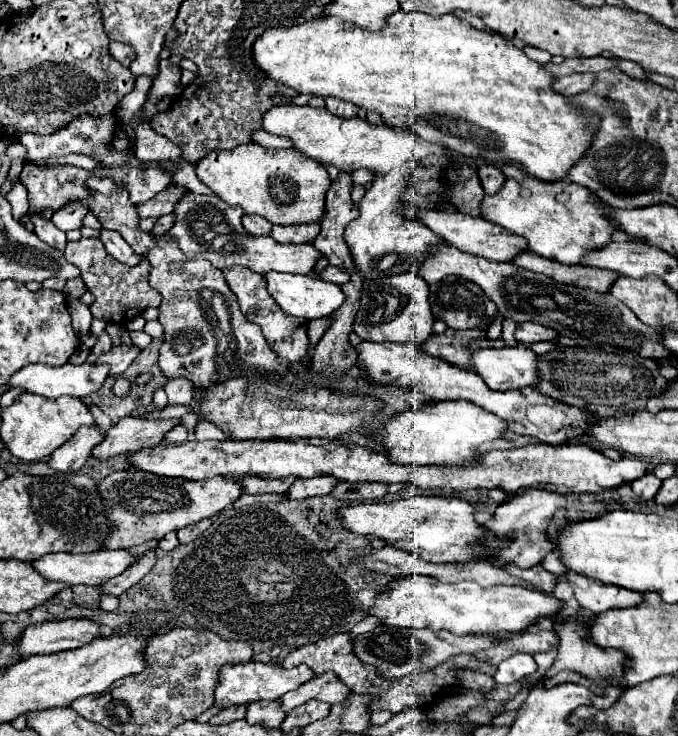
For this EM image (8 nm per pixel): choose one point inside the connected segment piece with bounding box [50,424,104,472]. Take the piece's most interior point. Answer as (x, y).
(72, 457)

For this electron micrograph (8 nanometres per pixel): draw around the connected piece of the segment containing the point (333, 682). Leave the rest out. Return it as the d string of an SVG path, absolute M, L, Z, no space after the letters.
M326 672L322 676L314 676L306 684L302 684L298 690L292 690L280 698L284 712L290 712L298 706L302 706L308 700L320 700L328 704L344 704L346 698L352 694L352 690L338 680L334 672Z

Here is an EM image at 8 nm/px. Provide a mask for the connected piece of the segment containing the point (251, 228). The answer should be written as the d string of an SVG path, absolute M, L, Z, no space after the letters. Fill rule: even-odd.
M244 214L242 216L242 226L252 236L268 236L268 232L272 230L272 224L266 218L256 216L256 214Z

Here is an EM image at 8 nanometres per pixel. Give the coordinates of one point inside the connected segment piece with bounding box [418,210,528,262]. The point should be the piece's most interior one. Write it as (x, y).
(477, 236)

